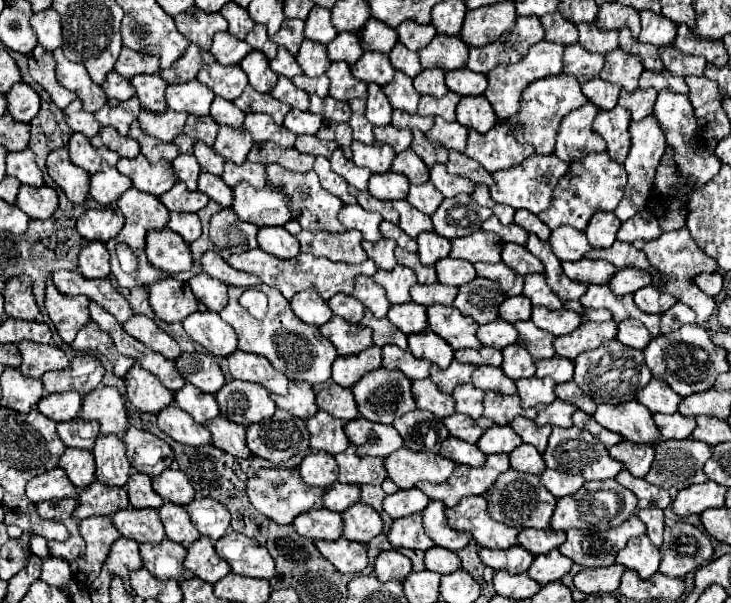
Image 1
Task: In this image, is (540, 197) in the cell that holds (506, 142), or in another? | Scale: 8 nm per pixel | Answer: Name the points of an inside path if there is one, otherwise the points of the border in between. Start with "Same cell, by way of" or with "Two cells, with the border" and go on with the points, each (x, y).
Two cells, with the border (492, 173), (522, 165), (522, 162), (533, 157), (535, 153)

